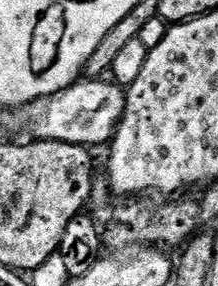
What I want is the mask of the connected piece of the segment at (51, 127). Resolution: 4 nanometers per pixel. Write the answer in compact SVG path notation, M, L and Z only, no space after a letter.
M78 80L51 98L41 98L28 107L32 137L46 142L66 142L96 148L113 141L113 134L125 115L126 91L112 80Z

